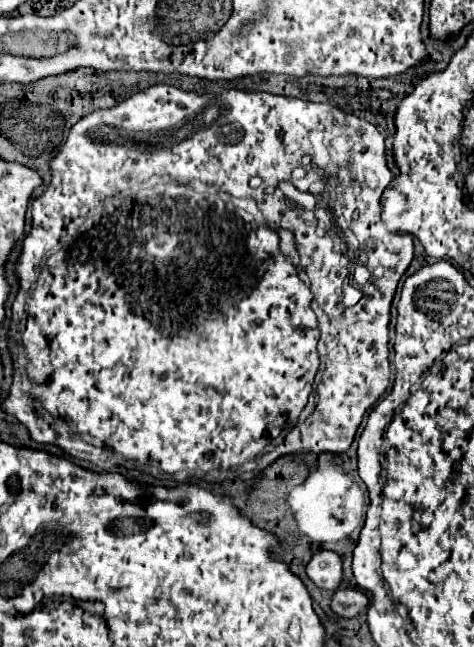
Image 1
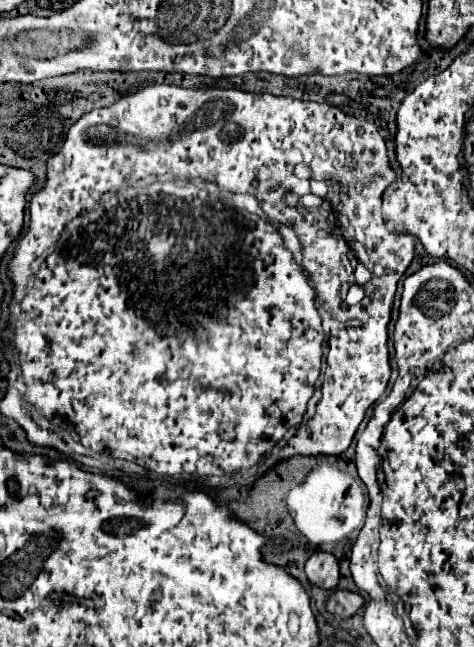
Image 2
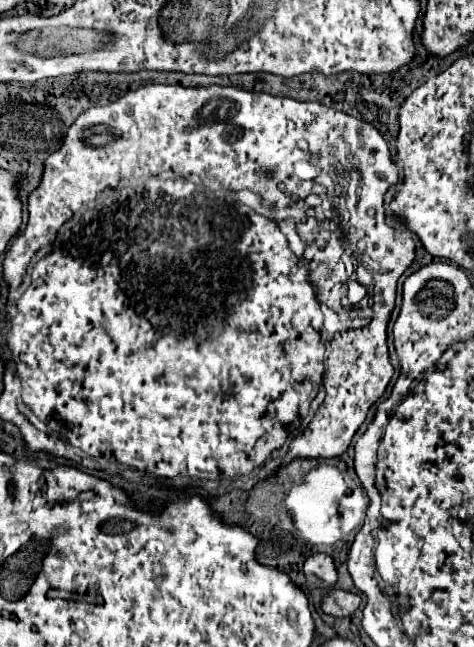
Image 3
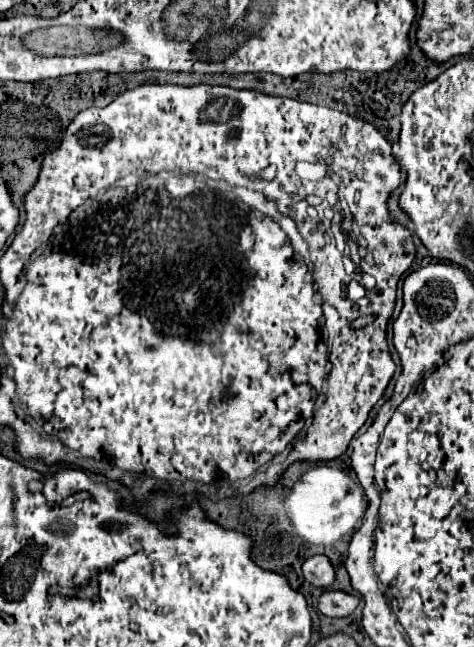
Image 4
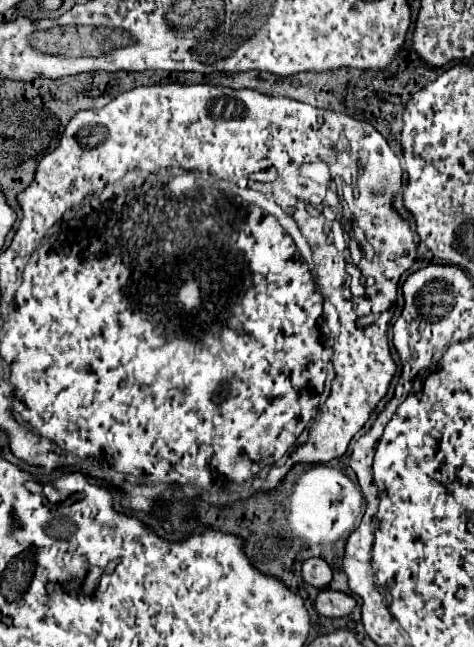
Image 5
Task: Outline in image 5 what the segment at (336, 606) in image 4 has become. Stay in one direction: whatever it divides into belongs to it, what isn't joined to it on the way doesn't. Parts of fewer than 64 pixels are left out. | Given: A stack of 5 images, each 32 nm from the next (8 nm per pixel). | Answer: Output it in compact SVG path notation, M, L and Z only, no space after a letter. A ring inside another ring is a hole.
M326 588L326 590L318 592L314 606L322 616L340 618L340 616L348 616L354 610L356 602L352 596L348 596L344 592L334 592L334 590Z

